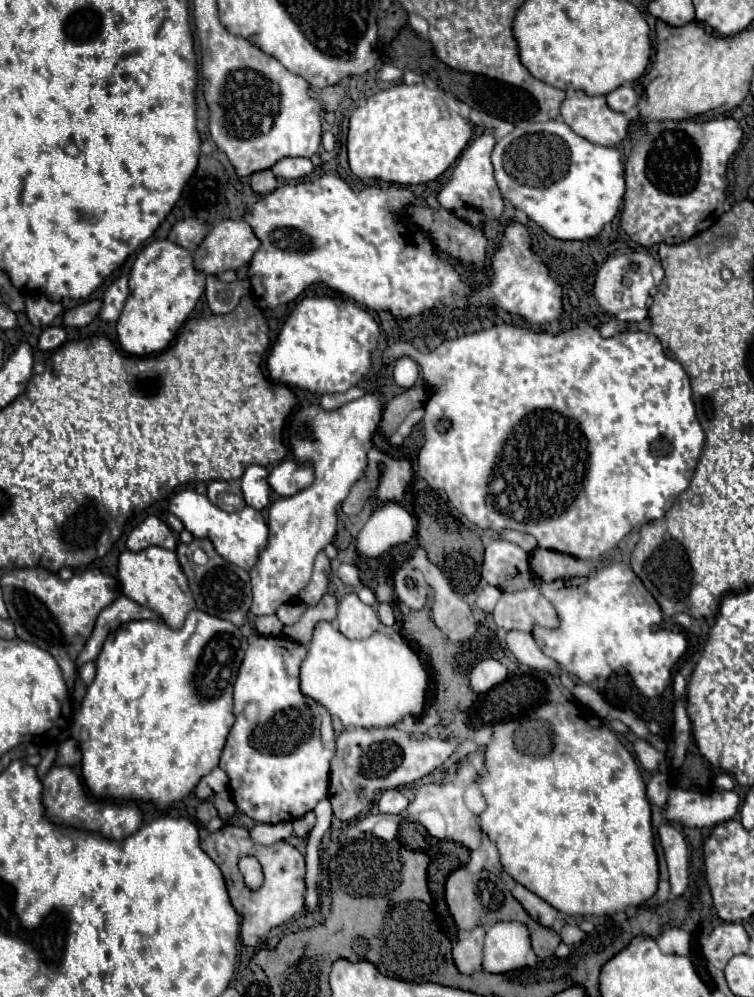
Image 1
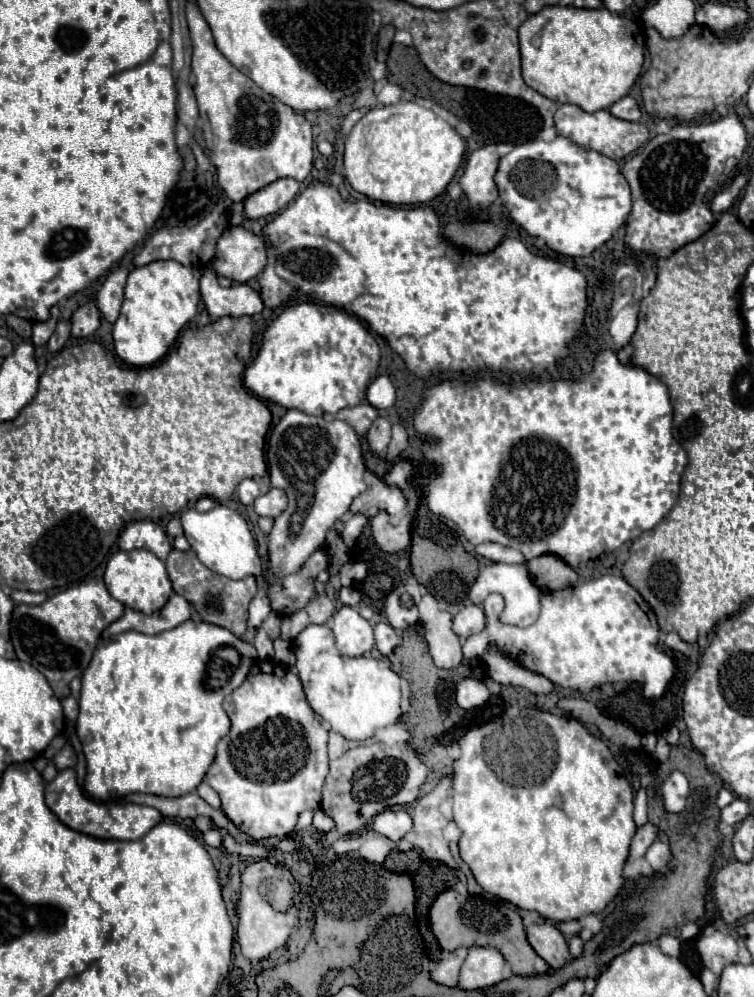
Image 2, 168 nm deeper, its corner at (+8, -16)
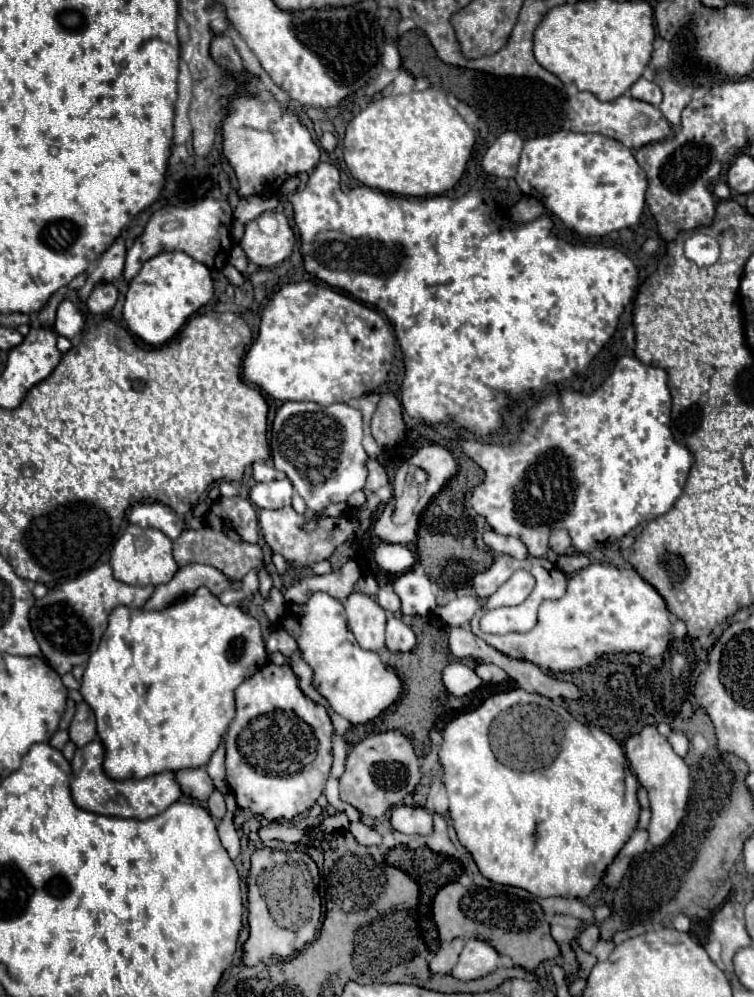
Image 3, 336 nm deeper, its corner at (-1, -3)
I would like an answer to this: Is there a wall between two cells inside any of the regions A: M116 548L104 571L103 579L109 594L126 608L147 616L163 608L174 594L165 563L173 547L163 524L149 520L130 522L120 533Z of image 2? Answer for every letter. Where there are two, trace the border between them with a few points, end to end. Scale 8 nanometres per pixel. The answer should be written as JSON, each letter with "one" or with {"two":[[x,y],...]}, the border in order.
{"A":{"two":[[117,549],[119,548],[124,551],[134,548],[146,549],[152,551],[164,562]]}}

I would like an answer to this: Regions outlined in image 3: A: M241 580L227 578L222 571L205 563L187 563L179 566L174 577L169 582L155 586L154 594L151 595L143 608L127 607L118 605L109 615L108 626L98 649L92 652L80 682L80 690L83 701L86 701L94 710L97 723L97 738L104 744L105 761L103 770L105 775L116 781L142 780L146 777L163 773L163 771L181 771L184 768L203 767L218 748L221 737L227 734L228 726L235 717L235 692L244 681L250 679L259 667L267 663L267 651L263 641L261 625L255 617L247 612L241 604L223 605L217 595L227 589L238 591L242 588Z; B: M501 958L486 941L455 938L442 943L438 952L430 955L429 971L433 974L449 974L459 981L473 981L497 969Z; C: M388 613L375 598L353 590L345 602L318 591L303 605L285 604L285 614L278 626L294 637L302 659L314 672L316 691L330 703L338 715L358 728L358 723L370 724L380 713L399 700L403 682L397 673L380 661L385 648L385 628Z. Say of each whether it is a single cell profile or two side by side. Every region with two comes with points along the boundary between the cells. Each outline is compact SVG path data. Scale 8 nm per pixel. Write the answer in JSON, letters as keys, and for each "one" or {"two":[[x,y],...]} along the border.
{"A":{"two":[[216,596],[204,585],[201,585],[161,608],[142,608]]},"B":{"two":[[465,940],[458,957],[449,974]]},"C":{"two":[[343,602],[346,624],[354,640],[362,648],[381,653]]}}

